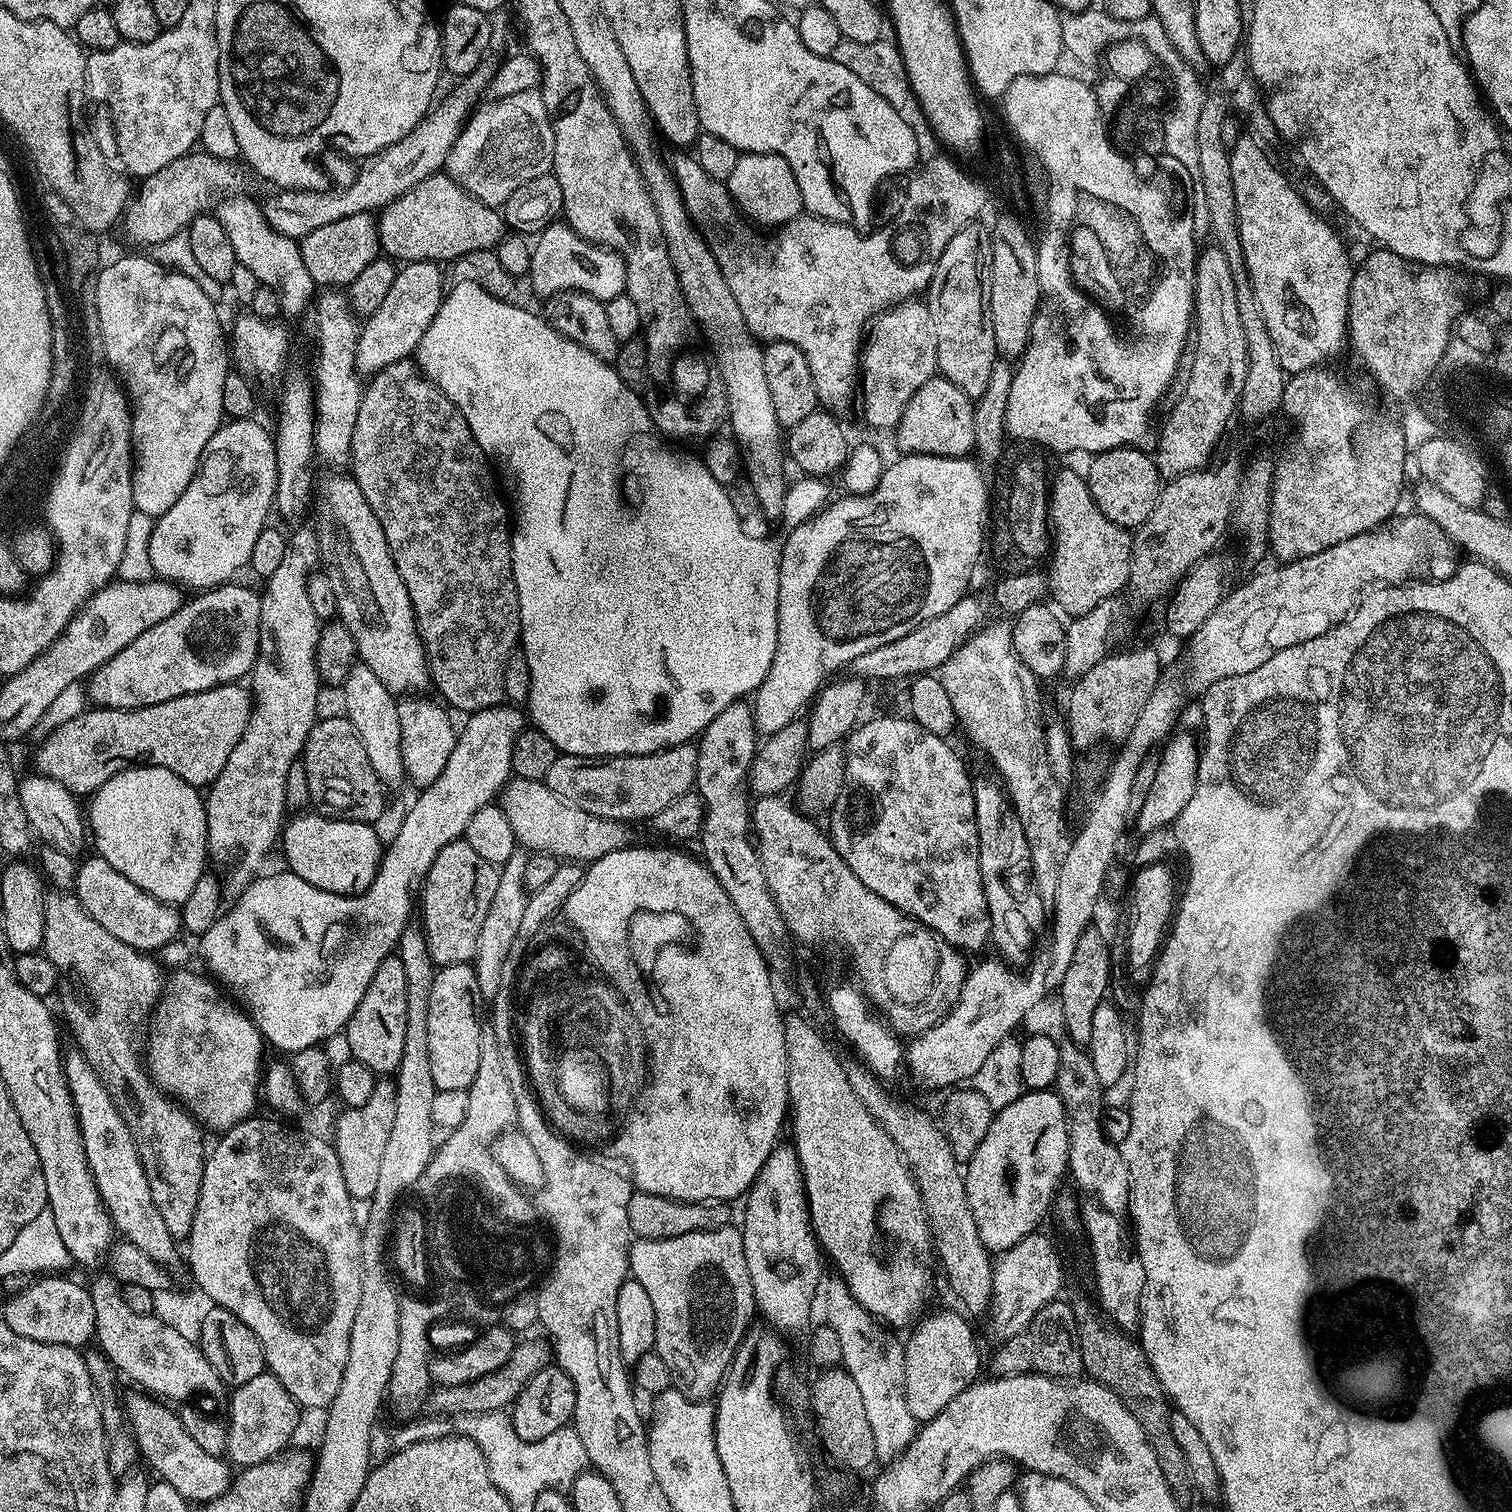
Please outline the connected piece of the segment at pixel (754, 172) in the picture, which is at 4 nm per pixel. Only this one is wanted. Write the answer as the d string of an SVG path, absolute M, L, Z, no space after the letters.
M773 152L741 154L738 162L734 162L734 171L726 183L728 193L732 195L732 201L741 213L753 225L765 224L768 227L765 229L768 230L788 224L795 216L801 215L804 208L802 194L798 190L798 178L794 178L794 170L786 162L786 158Z

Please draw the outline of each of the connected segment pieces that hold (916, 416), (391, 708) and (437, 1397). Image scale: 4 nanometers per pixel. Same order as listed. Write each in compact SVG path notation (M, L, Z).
M939 374L933 376L902 410L902 418L894 429L899 451L913 456L968 456L976 447L973 407L973 397L962 394L954 382Z
M357 663L350 675L344 679L342 691L346 719L354 726L366 750L366 758L370 758L370 766L374 766L374 774L378 774L381 784L388 790L398 787L402 782L405 783L402 742L398 730L397 697L376 677L374 670L370 670L362 663Z
M543 1339L541 1340L528 1340L525 1344L524 1341L517 1343L510 1358L494 1374L486 1374L462 1386L437 1387L426 1400L426 1405L428 1404L429 1410L432 1411L429 1413L440 1418L445 1416L467 1418L482 1412L498 1412L515 1404L518 1394L530 1382L530 1378L534 1378L534 1374L549 1367L550 1348Z

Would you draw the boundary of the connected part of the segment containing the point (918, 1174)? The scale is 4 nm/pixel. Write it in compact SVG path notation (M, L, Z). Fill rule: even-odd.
M852 1062L847 1065L848 1081L854 1094L858 1094L862 1106L890 1134L894 1146L907 1162L922 1198L924 1215L932 1231L934 1256L944 1267L944 1276L948 1279L948 1288L960 1299L959 1307L965 1313L973 1312L980 1316L989 1311L992 1302L993 1257L980 1238L978 1228L974 1226L974 1216L966 1202L964 1174L961 1161L950 1150L944 1129L936 1124L920 1109L911 1108L904 1100L891 1096L885 1085L873 1076L863 1064Z

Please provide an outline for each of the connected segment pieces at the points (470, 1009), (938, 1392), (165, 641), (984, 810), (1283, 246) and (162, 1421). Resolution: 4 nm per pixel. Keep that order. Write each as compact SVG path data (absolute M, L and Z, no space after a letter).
M471 963L446 964L437 971L434 986L430 986L430 1010L428 1029L430 1030L430 1075L434 1078L436 1091L467 1090L478 1074L478 1050L480 1049L480 1007L482 1001L478 990L476 969Z
M959 1311L956 1312L925 1315L911 1329L909 1338L903 1341L905 1402L910 1414L918 1422L933 1420L938 1413L946 1410L946 1406L950 1406L950 1402L954 1402L954 1398L958 1398L958 1394L962 1394L962 1390L966 1390L977 1379L980 1348L976 1345L976 1336L972 1333L971 1326L963 1320L965 1317Z
M229 582L220 585L219 588L210 588L201 591L187 602L180 605L180 608L170 618L166 618L166 622L158 622L158 626L150 626L150 630L146 630L146 634L142 634L138 638L134 638L134 642L130 642L130 646L126 646L118 654L114 654L114 658L110 658L108 664L103 664L90 677L90 685L92 684L92 692L90 688L90 696L96 699L95 703L102 708L145 708L146 706L158 706L162 702L170 702L174 698L182 698L186 694L194 694L195 692L205 692L211 688L217 688L220 684L231 684L240 682L251 673L252 668L256 664L256 657L260 655L260 598L261 593L256 592L252 588L247 588L244 584L236 584L240 582Z
M989 776L975 777L972 794L974 818L980 839L982 886L988 903L988 917L992 923L990 940L993 945L996 943L996 948L1000 951L997 952L999 959L1009 965L1020 966L1020 963L1023 965L1033 955L1032 943L1044 924L1046 906L1038 898L1038 890L1032 881L1030 848L1022 834L1018 814L1008 800L1003 783Z
M1241 134L1236 141L1230 145L1228 157L1230 158L1230 179L1234 182L1234 206L1236 207L1236 225L1238 226L1238 238L1242 248L1242 258L1248 271L1248 281L1252 287L1252 293L1258 304L1258 310L1262 314L1262 322L1266 324L1266 331L1270 334L1270 342L1274 342L1274 354L1278 354L1278 362L1283 366L1285 373L1295 374L1315 368L1328 362L1328 359L1335 354L1346 340L1348 331L1348 295L1350 294L1350 282L1354 271L1353 261L1348 261L1348 252L1344 249L1342 241L1336 237L1336 232L1324 220L1316 220L1317 213L1308 207L1303 195L1296 192L1288 185L1283 174L1268 161L1266 153L1260 149L1261 141L1252 134Z
M148 1394L139 1395L123 1401L124 1411L128 1423L132 1425L139 1455L157 1472L155 1475L174 1486L174 1490L178 1490L178 1494L190 1502L213 1500L228 1491L234 1479L229 1461L206 1454L206 1450L202 1450L202 1446L198 1446L198 1442L186 1434L186 1426L182 1426L179 1415L171 1412L167 1403Z

